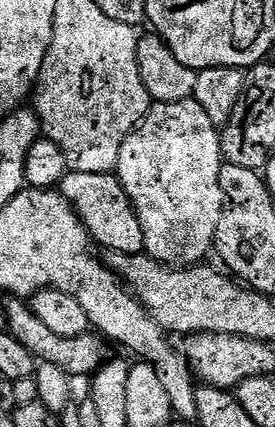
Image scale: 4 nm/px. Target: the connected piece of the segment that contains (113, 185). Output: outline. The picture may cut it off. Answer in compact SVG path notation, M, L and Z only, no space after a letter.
M68 170L57 191L71 203L71 208L81 218L81 222L87 227L87 233L100 249L121 254L144 255L145 234L118 175L109 172L85 174Z

